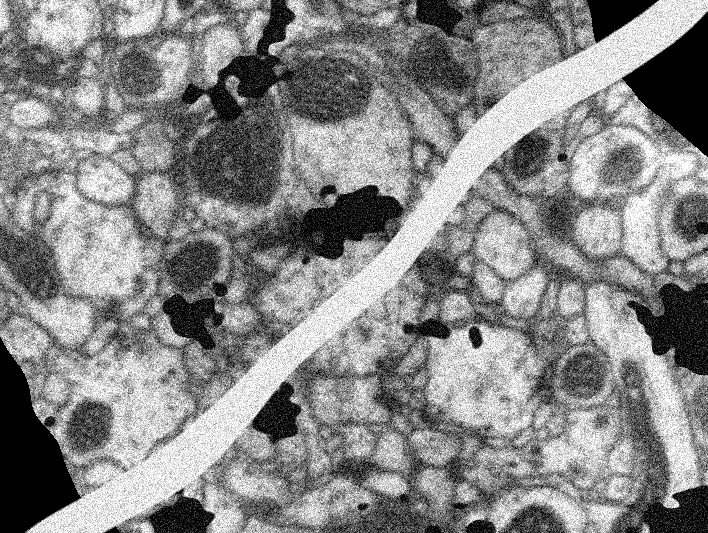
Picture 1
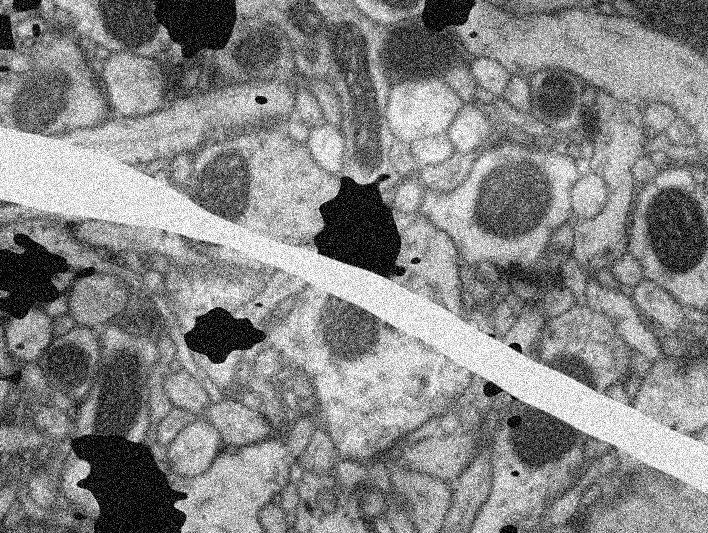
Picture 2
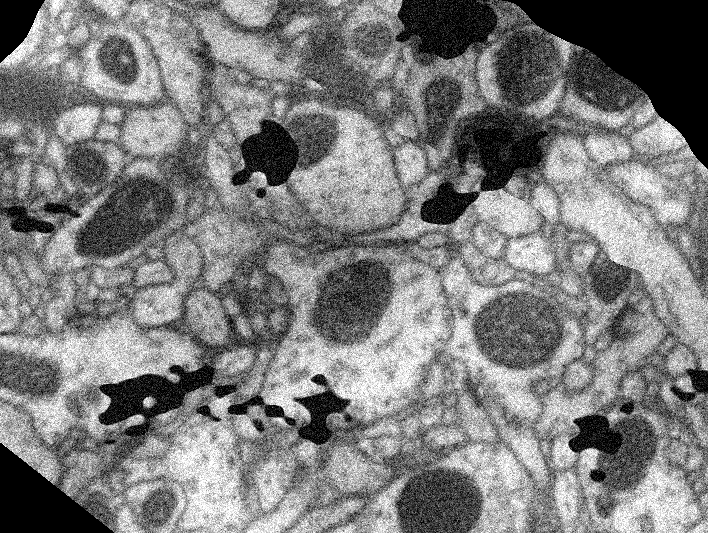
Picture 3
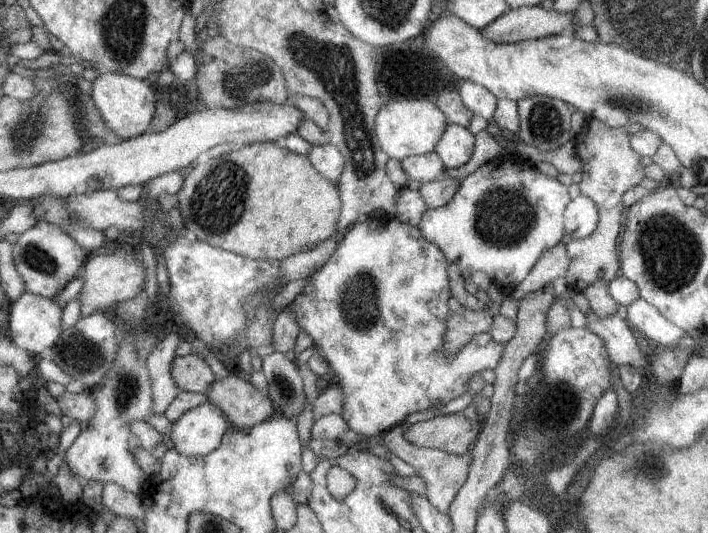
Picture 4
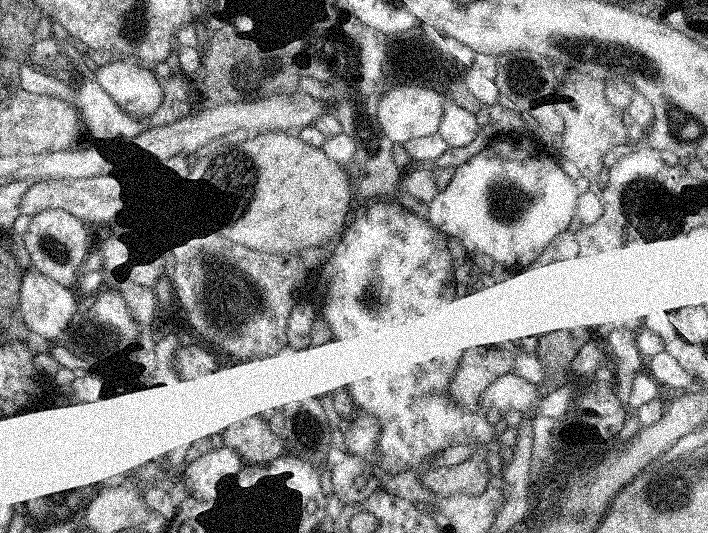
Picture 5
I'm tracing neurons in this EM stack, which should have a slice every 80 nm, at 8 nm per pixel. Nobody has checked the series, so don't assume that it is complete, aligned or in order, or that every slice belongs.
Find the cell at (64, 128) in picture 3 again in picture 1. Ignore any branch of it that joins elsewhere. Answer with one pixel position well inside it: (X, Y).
(139, 11)

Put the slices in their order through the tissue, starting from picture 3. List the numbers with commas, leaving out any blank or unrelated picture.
3, 2, 4, 5, 1

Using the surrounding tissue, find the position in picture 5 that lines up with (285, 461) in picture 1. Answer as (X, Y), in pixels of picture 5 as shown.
(492, 468)

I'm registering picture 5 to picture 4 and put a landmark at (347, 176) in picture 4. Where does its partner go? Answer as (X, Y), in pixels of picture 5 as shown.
(353, 162)

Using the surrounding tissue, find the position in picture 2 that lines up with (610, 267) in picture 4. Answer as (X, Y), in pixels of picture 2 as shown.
(619, 247)

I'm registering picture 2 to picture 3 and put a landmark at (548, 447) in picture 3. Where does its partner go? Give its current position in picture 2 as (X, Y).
(609, 274)

